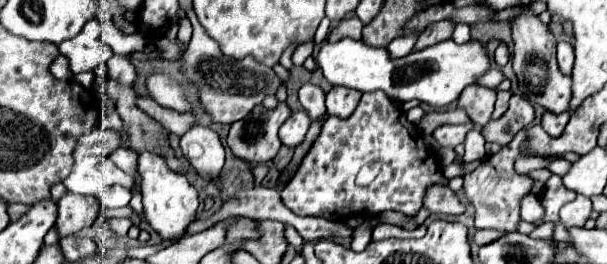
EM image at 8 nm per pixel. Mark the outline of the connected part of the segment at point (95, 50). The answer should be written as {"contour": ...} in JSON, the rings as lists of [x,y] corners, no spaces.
{"contour":[[[97,17],[84,25],[84,31],[80,31],[76,39],[68,39],[58,47],[60,53],[70,59],[72,73],[88,71],[92,67],[108,63],[108,59],[114,55],[102,39],[102,25]]]}

